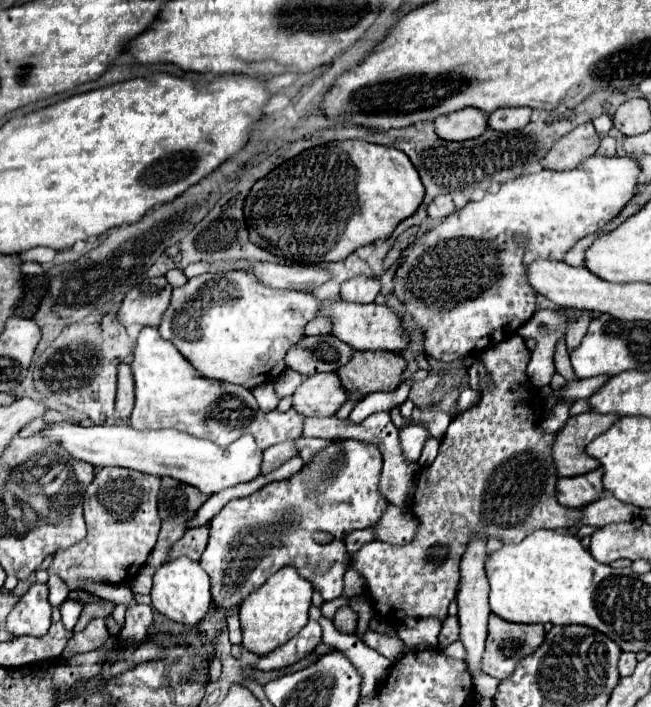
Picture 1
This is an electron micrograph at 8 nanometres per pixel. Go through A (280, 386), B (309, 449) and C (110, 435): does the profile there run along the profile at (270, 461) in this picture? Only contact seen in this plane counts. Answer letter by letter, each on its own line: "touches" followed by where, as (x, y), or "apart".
A: apart
B: touches (295, 448)
C: touches (261, 462)

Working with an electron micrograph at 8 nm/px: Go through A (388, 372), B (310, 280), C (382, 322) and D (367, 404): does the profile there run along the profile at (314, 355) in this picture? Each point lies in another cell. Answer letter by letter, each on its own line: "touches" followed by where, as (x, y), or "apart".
A: touches (346, 363)
B: apart
C: touches (343, 341)
D: apart

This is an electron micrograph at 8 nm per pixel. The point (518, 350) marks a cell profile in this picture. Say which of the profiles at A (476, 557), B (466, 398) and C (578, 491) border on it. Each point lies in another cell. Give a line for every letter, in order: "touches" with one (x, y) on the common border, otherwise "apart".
A: touches (460, 562)
B: touches (472, 405)
C: touches (558, 499)

